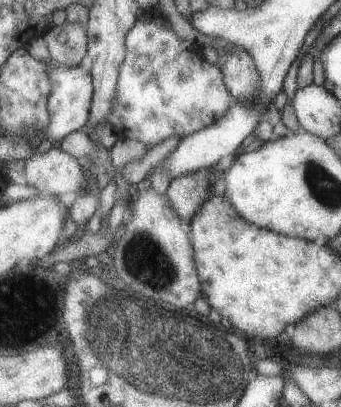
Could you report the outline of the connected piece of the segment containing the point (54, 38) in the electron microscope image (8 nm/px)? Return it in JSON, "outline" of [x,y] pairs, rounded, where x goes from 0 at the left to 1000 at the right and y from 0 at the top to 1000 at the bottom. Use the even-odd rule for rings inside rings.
{"outline":[[[196,59],[164,64],[155,76],[138,74],[123,88],[135,106],[152,152],[194,165],[226,162],[252,133],[252,71],[243,59]]]}

